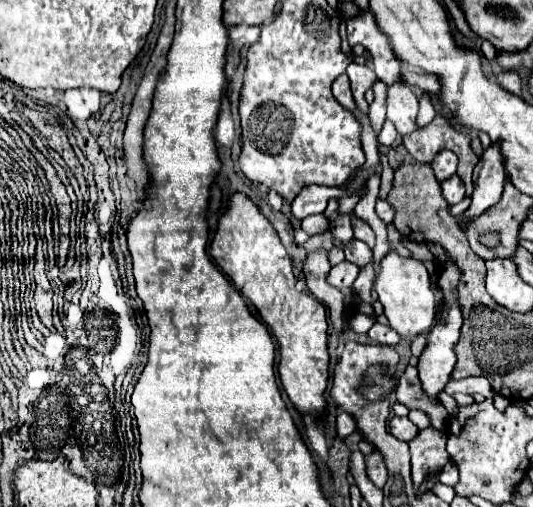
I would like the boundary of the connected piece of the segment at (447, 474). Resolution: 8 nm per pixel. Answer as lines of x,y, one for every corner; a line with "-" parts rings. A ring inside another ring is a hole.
447,463
445,467
443,467
443,471
441,471
441,475
439,475
439,481
441,483
445,483
445,485
455,485
457,483
457,467
455,467
455,463

